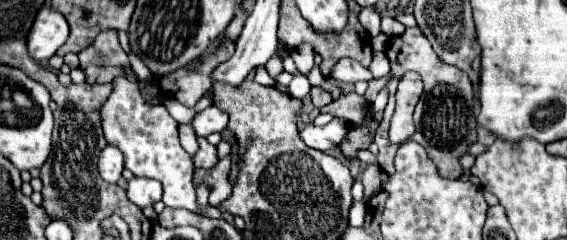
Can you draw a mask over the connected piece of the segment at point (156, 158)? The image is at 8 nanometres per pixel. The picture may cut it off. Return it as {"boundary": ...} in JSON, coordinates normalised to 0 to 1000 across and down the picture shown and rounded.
{"boundary":[[[210,321],[199,338],[203,371],[196,404],[178,446],[178,513],[182,554],[192,604],[213,621],[220,646],[220,696],[235,713],[238,738],[266,738],[287,763],[287,846],[295,863],[323,863],[333,879],[347,871],[340,746],[340,671],[337,646],[316,604],[309,496],[298,479],[291,438],[259,438],[252,396],[245,388],[242,346]]]}

